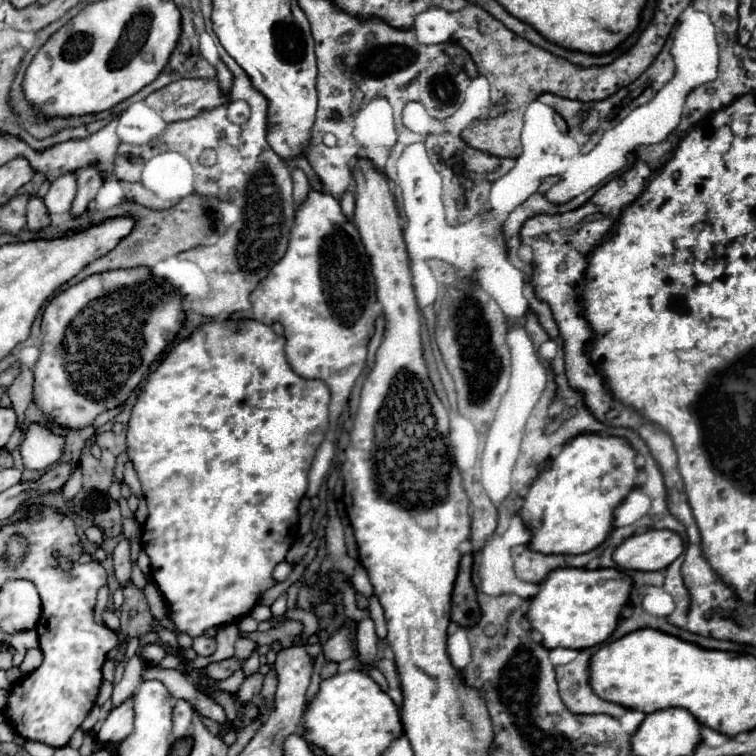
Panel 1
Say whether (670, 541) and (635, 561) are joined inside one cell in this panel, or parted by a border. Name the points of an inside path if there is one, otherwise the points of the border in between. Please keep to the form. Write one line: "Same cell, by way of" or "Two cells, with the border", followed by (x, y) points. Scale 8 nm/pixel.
Same cell, by way of (662, 550)

